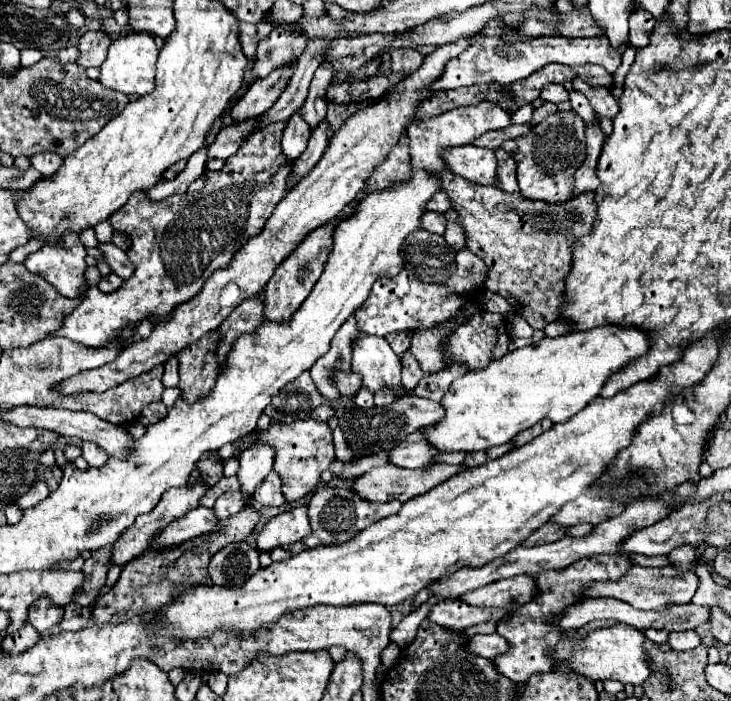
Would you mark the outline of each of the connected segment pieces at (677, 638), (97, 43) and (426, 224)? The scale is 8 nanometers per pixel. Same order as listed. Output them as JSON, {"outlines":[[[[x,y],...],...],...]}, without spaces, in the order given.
{"outlines":[[[[683,631],[683,633],[669,633],[669,645],[675,651],[689,651],[695,649],[701,643],[699,635],[695,631]]],[[[103,31],[83,33],[79,39],[79,45],[77,45],[77,49],[79,49],[77,63],[85,69],[87,67],[99,67],[105,61],[109,45],[111,45],[111,39]]],[[[423,213],[423,229],[425,231],[431,231],[431,233],[437,233],[437,235],[443,235],[445,231],[445,225],[447,225],[447,219],[441,215],[441,213]]]]}

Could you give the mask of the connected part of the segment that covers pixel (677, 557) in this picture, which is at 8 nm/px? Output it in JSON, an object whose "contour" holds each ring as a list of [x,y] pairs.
{"contour":[[[681,545],[679,549],[669,553],[669,559],[673,561],[673,567],[677,567],[679,571],[687,571],[695,559],[695,549],[691,545]]]}

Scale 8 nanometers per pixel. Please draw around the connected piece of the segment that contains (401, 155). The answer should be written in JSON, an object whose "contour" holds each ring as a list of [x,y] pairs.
{"contour":[[[407,133],[399,137],[399,145],[391,149],[391,153],[375,167],[375,173],[367,179],[367,185],[355,201],[363,201],[367,193],[375,193],[379,189],[387,189],[387,185],[395,185],[395,181],[407,181],[411,177],[411,155],[407,149]]]}

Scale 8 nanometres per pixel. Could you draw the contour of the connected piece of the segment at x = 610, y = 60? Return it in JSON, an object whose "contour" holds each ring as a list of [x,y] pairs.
{"contour":[[[485,29],[475,37],[475,41],[455,59],[447,61],[443,69],[443,77],[431,85],[431,91],[441,91],[441,89],[459,89],[459,87],[471,87],[479,83],[499,83],[499,85],[509,85],[515,81],[521,81],[529,77],[533,71],[549,65],[549,63],[563,63],[569,67],[575,65],[601,65],[609,73],[615,73],[617,67],[621,65],[621,57],[625,49],[629,47],[623,45],[623,49],[611,49],[611,43],[607,37],[585,37],[585,39],[567,39],[567,37],[535,37],[527,41],[501,41],[501,33],[495,37],[485,37]]]}

